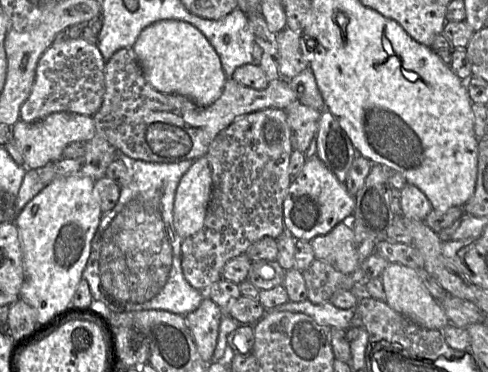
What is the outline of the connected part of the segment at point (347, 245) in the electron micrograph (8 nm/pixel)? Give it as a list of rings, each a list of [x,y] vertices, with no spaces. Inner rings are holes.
[[[343,222],[327,234],[313,238],[311,245],[316,259],[327,262],[344,274],[352,274],[360,264],[354,232]]]

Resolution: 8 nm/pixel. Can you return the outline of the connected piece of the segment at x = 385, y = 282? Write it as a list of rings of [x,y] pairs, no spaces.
[[[388,263],[380,279],[385,301],[393,310],[427,329],[442,330],[450,324],[439,302],[421,281],[418,270]]]

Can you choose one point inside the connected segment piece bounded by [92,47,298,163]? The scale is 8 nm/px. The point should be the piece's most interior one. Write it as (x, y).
(143, 124)

